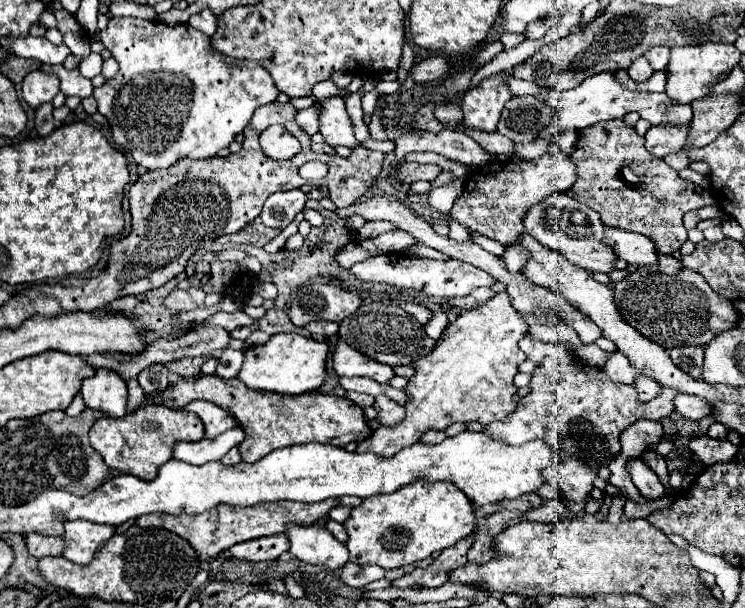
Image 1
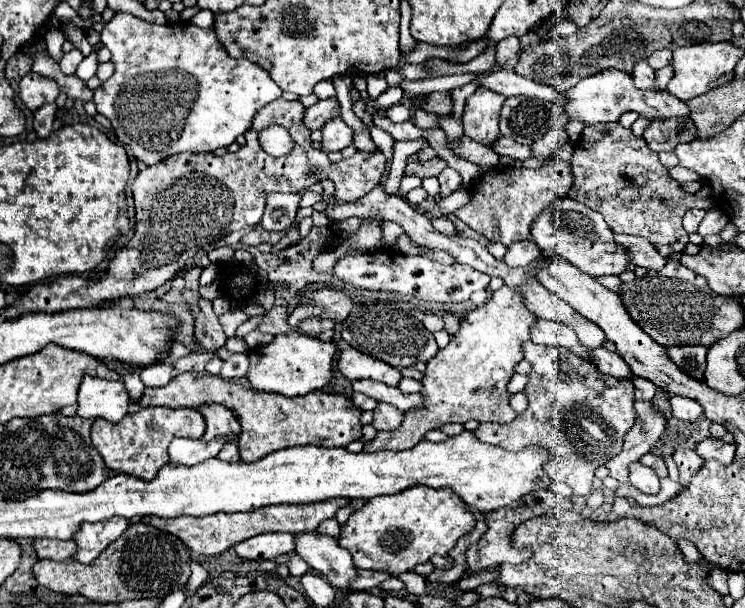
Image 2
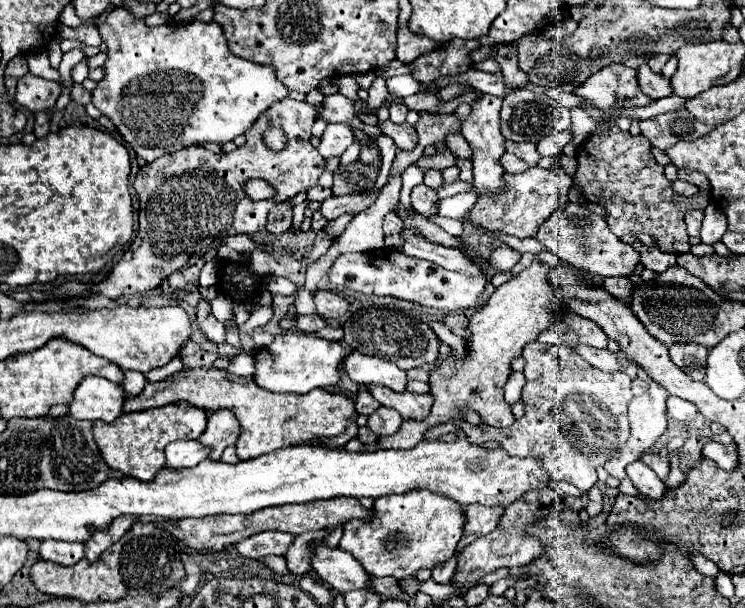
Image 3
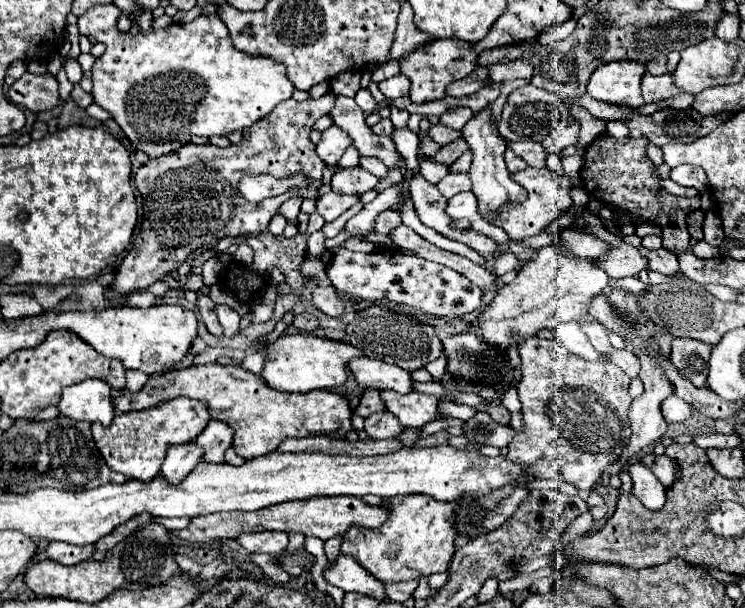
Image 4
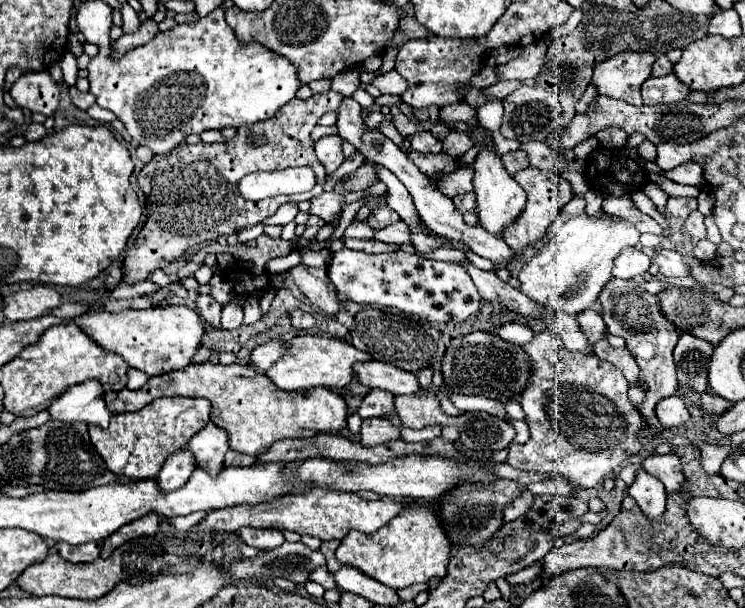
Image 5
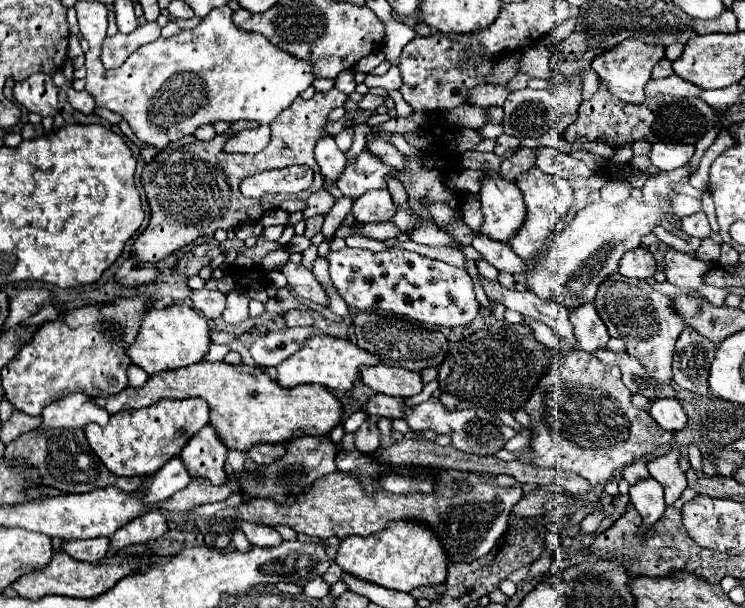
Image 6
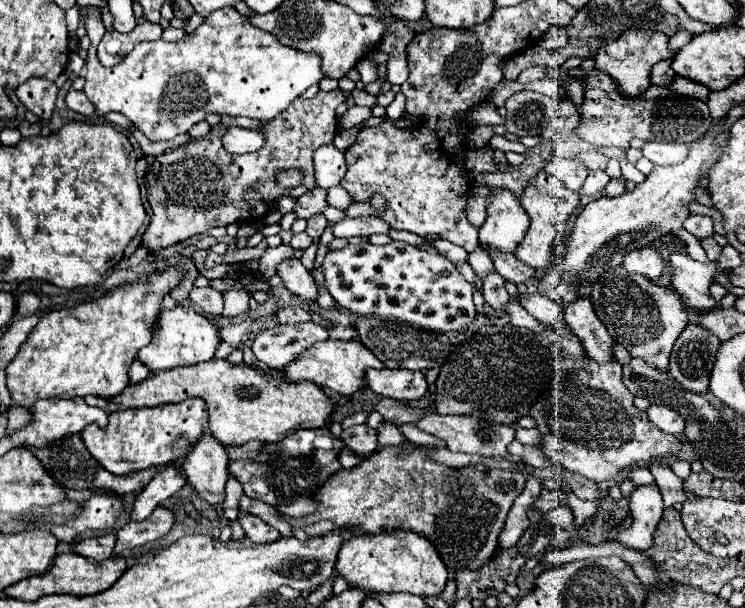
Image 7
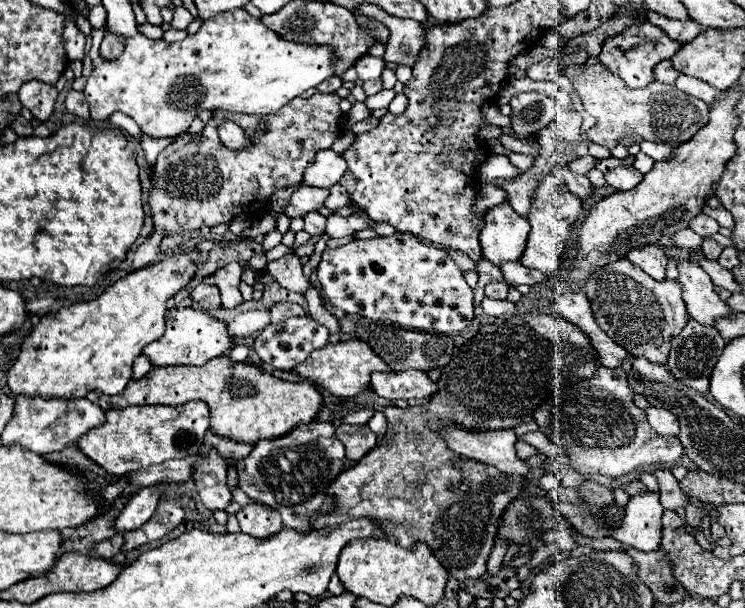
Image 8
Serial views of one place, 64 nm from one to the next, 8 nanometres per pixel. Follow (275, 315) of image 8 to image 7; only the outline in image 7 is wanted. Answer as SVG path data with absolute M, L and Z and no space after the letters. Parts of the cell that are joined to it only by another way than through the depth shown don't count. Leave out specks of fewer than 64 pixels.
M286 306L286 308L280 308L276 312L276 320L280 324L296 324L296 322L308 322L310 320L310 314L300 308L300 306Z

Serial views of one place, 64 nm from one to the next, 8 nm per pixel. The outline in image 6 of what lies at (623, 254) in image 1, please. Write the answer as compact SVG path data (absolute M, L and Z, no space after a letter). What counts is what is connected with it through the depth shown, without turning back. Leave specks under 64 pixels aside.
M670 250L664 256L664 264L666 264L668 282L672 282L680 288L686 288L688 296L704 298L696 288L704 286L704 276L710 272L712 264L702 262L702 260L688 256L684 252L676 252L676 250Z

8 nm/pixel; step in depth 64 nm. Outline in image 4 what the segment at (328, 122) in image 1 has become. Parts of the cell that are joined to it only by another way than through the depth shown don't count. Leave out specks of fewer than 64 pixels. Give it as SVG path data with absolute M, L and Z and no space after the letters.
M330 126L328 130L322 132L322 140L316 146L316 154L322 158L322 162L326 166L338 166L338 160L342 158L344 150L350 146L348 136L344 136L344 132L340 132L340 128Z

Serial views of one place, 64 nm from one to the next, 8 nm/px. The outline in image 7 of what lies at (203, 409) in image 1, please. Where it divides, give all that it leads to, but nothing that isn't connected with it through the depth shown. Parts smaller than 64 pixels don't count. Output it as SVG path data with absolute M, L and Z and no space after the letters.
M204 434L200 444L186 456L184 472L188 482L210 506L220 506L226 500L224 484L228 480L228 456L212 434Z

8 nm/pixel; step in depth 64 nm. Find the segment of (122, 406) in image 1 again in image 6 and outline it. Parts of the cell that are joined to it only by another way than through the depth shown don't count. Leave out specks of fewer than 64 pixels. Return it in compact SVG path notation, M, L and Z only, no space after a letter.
M68 394L56 402L50 402L42 410L42 424L36 428L38 432L58 430L58 428L84 428L94 422L98 426L106 426L110 414L90 402L90 396L84 394Z

